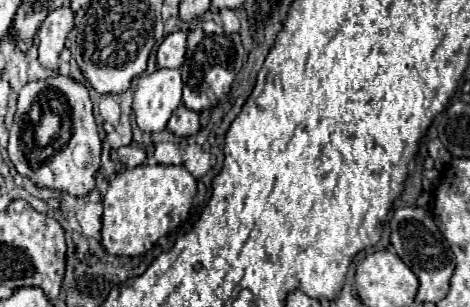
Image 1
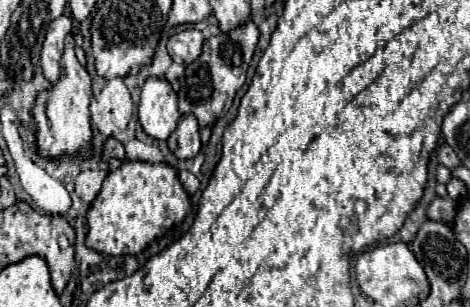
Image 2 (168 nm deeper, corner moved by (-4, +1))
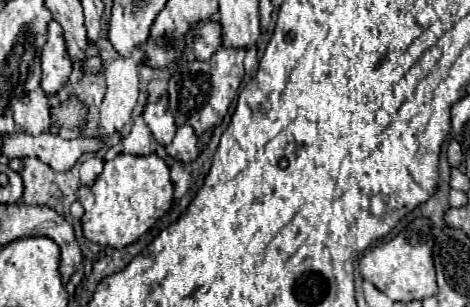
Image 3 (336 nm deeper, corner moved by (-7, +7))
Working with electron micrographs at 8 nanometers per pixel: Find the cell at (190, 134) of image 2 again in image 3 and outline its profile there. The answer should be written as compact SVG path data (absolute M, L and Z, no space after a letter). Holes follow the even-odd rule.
M181 125L177 129L175 139L165 149L173 159L177 159L181 163L191 163L199 155L199 137L191 129L191 125Z

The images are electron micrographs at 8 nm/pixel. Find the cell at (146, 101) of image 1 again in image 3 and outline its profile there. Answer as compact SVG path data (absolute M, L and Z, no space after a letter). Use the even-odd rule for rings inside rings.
M163 97L159 103L149 103L143 111L143 119L159 145L165 147L175 137L177 127L175 127L173 115L169 113L167 97Z

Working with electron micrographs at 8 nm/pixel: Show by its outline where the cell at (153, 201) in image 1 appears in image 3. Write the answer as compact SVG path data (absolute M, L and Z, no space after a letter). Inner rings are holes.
M119 153L113 161L105 161L105 169L97 175L93 185L79 187L77 199L85 209L81 223L83 235L89 241L115 249L127 247L155 227L155 221L169 211L173 199L169 167L155 153L147 157Z

